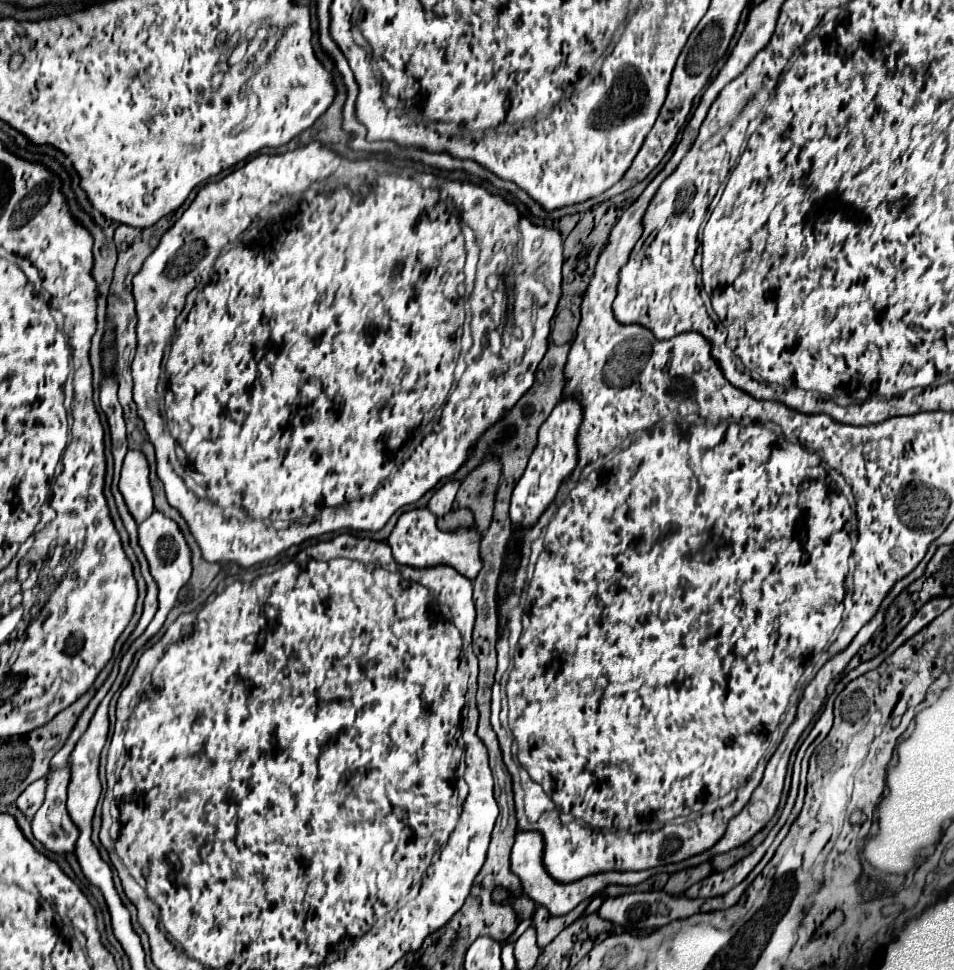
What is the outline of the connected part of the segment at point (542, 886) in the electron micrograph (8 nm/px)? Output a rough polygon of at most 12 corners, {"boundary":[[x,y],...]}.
{"boundary":[[518,832],[512,870],[526,896],[552,916],[570,912],[610,884],[640,884],[658,872],[600,872],[560,884],[542,866],[536,832]]}

